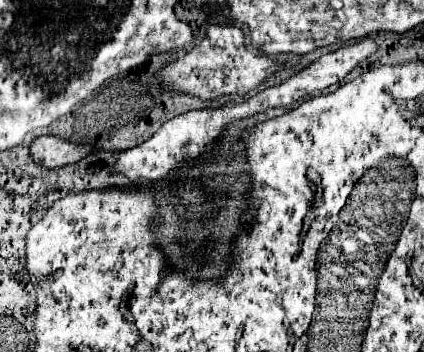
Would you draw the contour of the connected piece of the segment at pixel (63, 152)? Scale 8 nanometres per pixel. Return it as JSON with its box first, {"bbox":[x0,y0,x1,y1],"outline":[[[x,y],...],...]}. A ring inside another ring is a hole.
{"bbox":[30,135,94,169],"outline":[[[46,135],[38,137],[30,145],[30,155],[36,165],[42,165],[46,169],[58,169],[70,163],[78,163],[86,155],[94,151],[92,145],[78,145],[64,141],[56,135]]]}

